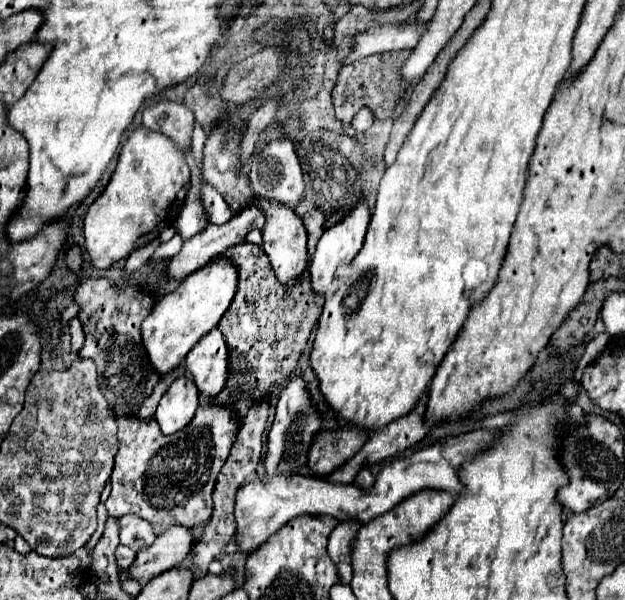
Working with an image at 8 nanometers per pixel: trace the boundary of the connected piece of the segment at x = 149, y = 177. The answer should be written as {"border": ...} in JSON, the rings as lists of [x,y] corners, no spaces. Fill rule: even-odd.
{"border":[[[145,126],[135,128],[121,148],[117,168],[105,192],[89,206],[85,218],[85,240],[93,266],[113,266],[135,248],[155,240],[163,228],[171,226],[185,204],[189,176],[191,172],[185,156],[181,156],[165,136]]]}

